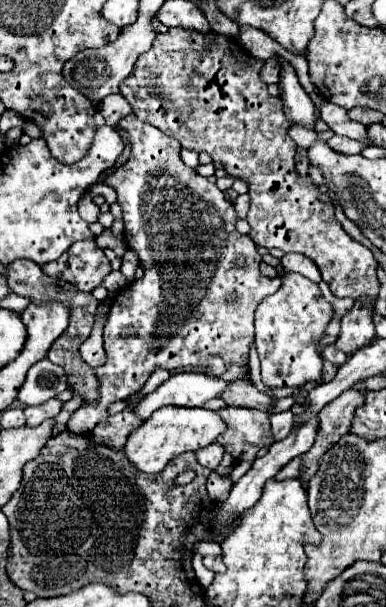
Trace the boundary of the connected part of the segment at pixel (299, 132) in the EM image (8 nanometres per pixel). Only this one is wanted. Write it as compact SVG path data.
M293 125L289 129L289 137L299 145L299 147L305 147L311 145L311 133L307 133L307 129L299 129L299 125Z

